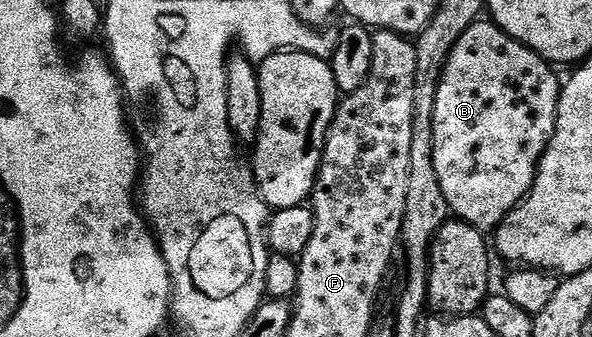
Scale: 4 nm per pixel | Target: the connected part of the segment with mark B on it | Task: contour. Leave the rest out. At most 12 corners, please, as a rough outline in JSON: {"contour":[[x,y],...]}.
{"contour":[[490,19],[457,39],[433,167],[458,220],[527,198],[561,77]]}

